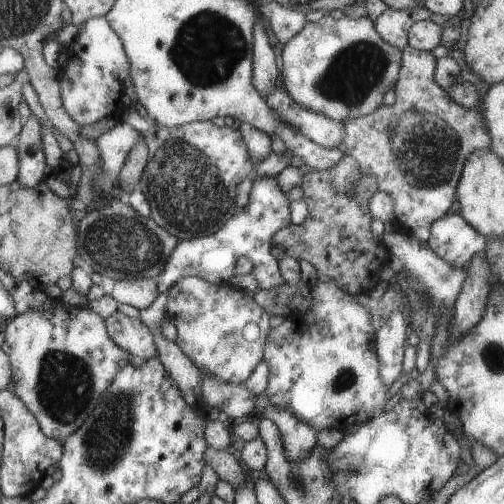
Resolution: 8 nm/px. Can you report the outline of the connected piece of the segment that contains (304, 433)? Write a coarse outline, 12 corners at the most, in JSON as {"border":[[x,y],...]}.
{"border":[[267,406],[289,462],[307,459],[317,430],[297,420],[287,408]]}

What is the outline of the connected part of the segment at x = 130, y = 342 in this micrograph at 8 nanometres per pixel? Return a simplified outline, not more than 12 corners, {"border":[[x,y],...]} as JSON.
{"border":[[114,311],[104,319],[111,342],[142,359],[157,355],[138,318]]}

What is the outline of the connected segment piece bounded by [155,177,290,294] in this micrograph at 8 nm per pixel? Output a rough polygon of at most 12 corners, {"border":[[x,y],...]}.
{"border":[[275,177],[254,178],[245,206],[219,230],[178,241],[155,277],[213,284],[254,266],[257,291],[285,284],[271,255],[290,224]]}

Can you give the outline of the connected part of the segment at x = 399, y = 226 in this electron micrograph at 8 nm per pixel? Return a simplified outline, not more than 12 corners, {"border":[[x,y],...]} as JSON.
{"border":[[419,84],[339,121],[336,148],[389,194],[388,226],[426,242],[469,154],[479,109]]}

